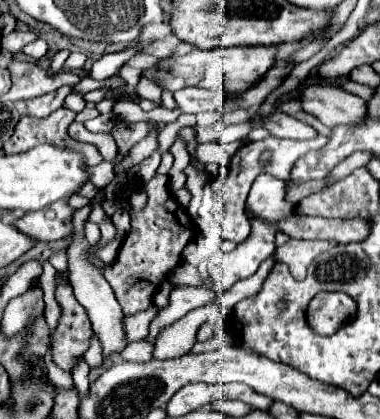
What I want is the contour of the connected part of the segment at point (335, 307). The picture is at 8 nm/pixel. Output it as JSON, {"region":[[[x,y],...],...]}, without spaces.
{"region":[[[321,292],[311,300],[307,308],[309,326],[321,336],[331,336],[353,316],[355,302],[341,292]]]}

